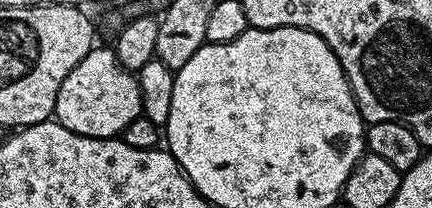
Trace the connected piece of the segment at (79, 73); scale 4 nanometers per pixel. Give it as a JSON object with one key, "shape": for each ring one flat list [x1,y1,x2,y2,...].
{"shape":[[93,48,82,61,62,80,62,88,58,88,58,100,54,111,55,121,61,122,70,132,78,132,83,138,114,138,123,135,126,127,135,118,141,117,142,96,137,75,125,70,116,58,115,49,100,50]]}

